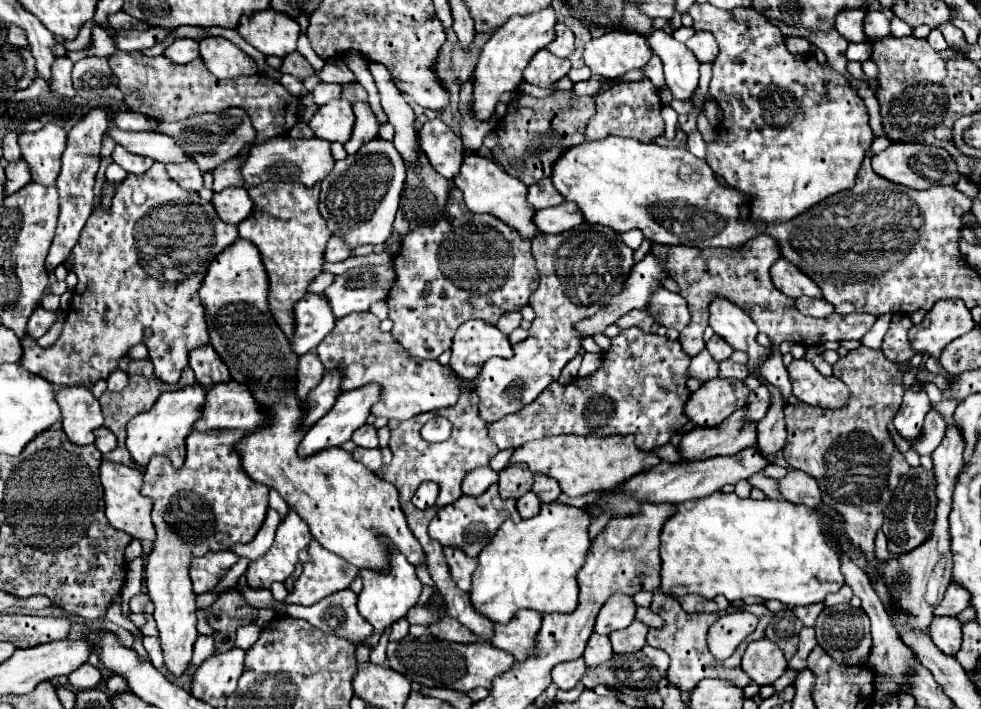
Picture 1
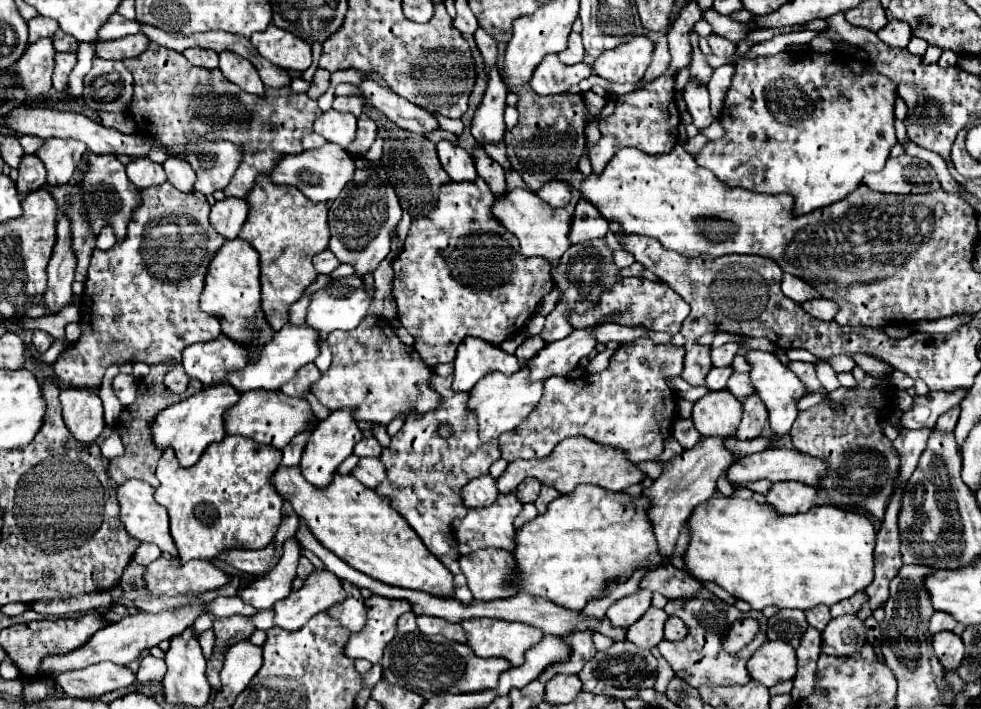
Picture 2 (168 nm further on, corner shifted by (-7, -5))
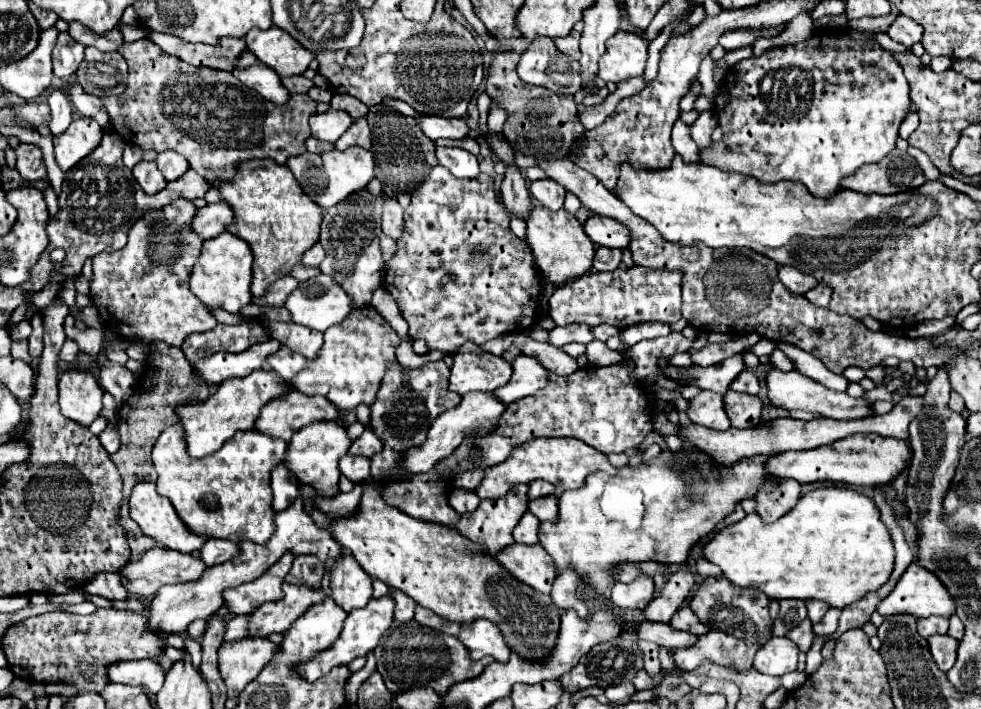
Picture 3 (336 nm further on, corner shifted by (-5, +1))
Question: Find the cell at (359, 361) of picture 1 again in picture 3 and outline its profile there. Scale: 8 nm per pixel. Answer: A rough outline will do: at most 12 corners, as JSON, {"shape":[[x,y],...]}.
{"shape":[[375,308],[325,332],[317,360],[295,374],[303,394],[341,410],[371,406],[395,360],[395,330]]}

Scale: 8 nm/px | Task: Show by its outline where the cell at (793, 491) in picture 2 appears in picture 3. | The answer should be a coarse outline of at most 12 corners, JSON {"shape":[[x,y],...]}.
{"shape":[[779,480],[773,492],[755,496],[763,522],[785,516],[801,498],[795,480]]}

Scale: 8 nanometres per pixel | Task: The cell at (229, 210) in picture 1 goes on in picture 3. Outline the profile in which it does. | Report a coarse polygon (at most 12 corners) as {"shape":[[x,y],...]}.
{"shape":[[223,200],[195,212],[191,230],[201,240],[225,232],[233,210]]}

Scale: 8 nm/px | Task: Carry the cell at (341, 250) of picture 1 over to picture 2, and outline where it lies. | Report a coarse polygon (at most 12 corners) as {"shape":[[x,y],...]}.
{"shape":[[333,252],[313,256],[319,274],[331,274],[339,266]]}

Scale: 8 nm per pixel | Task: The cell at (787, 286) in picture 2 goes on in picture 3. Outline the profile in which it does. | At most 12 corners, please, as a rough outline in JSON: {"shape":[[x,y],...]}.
{"shape":[[791,266],[779,268],[779,280],[793,294],[817,286],[811,274]]}

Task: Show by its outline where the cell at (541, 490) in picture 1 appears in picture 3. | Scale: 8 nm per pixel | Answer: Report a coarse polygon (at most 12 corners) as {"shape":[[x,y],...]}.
{"shape":[[557,498],[529,502],[529,512],[539,522],[557,522]]}

